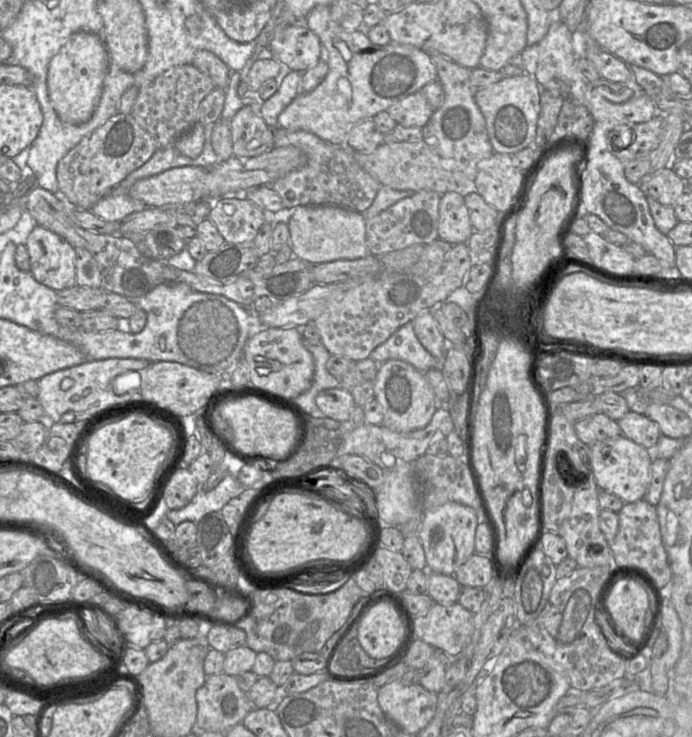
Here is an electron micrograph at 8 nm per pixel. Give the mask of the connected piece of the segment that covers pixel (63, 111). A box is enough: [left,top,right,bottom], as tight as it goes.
[47,31,110,125]

